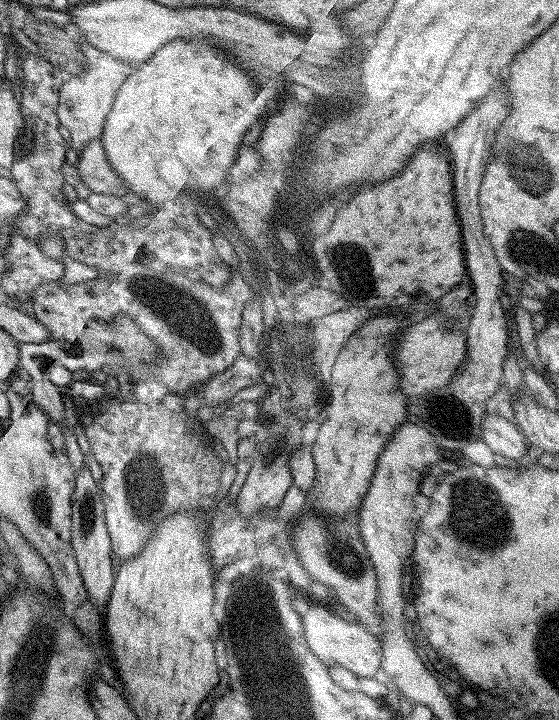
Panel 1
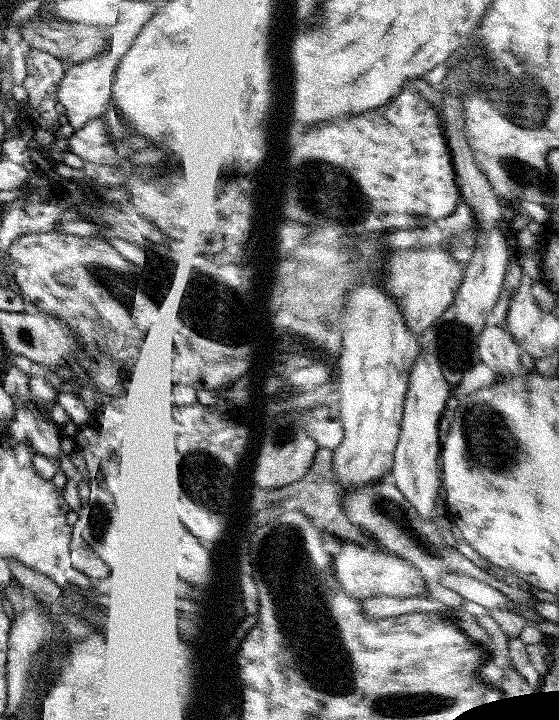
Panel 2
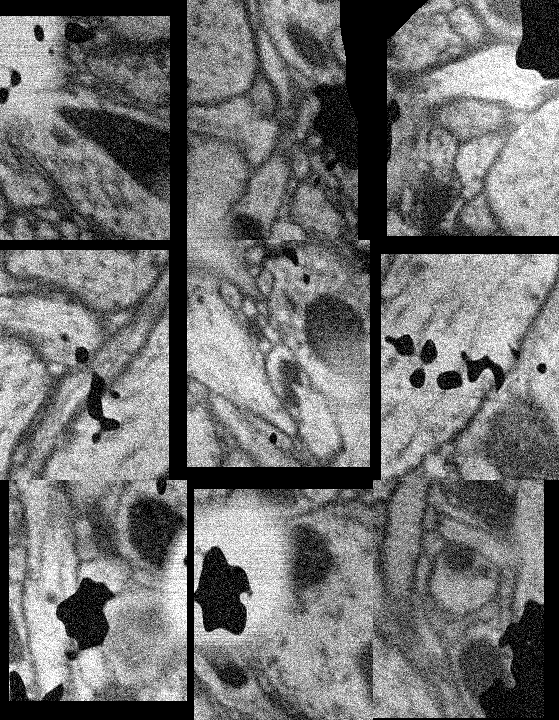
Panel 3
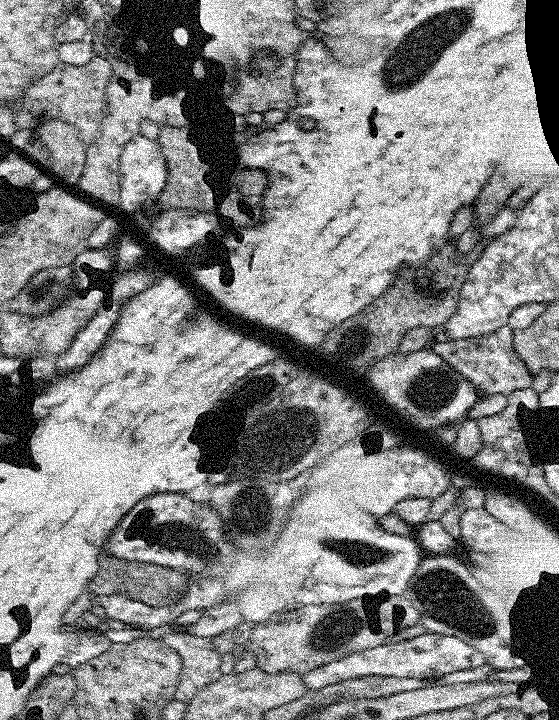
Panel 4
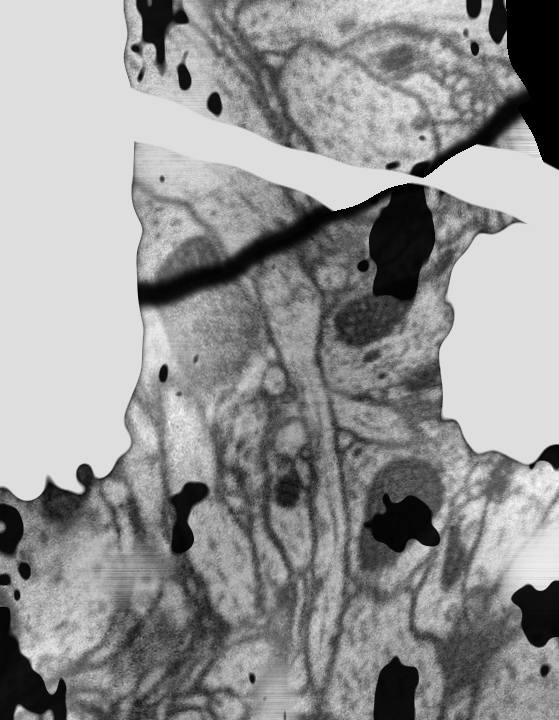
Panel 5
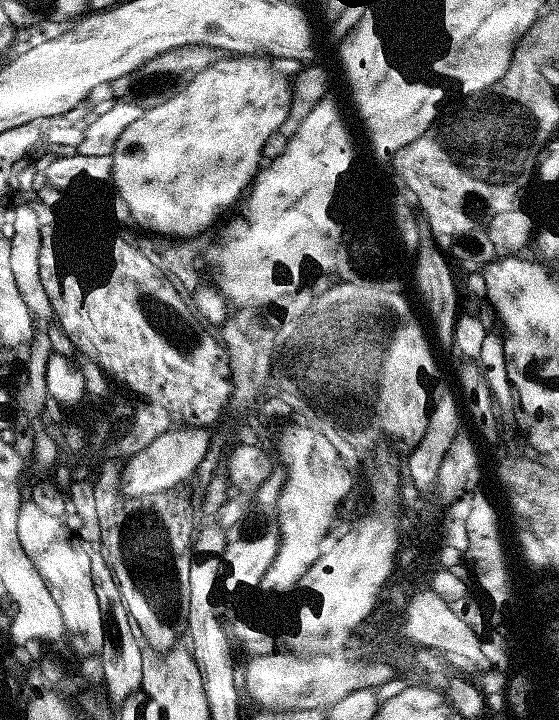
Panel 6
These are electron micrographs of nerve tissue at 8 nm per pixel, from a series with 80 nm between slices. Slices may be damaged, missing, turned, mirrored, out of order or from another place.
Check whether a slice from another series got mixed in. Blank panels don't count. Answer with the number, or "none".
4

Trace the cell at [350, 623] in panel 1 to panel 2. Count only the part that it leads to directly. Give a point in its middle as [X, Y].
[370, 575]

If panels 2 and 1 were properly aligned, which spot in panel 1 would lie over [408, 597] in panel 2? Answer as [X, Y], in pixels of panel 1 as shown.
[363, 677]

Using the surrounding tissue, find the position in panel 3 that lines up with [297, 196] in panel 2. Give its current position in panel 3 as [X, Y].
[137, 530]

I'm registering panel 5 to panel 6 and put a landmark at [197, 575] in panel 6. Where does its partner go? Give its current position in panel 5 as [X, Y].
[339, 535]

